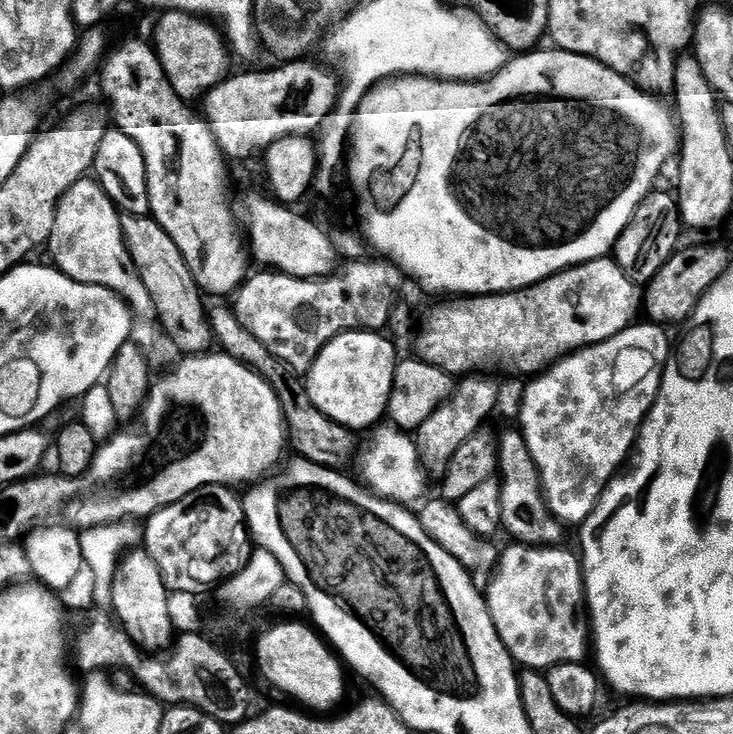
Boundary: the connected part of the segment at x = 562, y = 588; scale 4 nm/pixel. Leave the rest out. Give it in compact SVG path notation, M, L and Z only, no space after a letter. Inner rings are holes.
M519 542L509 543L509 548L499 553L498 567L491 573L492 585L486 588L486 599L488 601L488 609L490 610L490 618L494 618L494 626L498 630L498 634L502 638L502 642L506 646L508 653L512 655L517 665L537 670L549 670L558 666L560 663L581 663L585 659L583 657L590 652L590 621L586 611L586 597L584 594L584 565L581 557L575 551L567 552L564 546L541 546L538 544L522 544Z

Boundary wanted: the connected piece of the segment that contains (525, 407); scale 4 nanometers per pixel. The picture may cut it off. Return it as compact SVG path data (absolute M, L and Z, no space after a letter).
M655 322L633 323L631 328L627 328L625 332L620 332L614 338L604 340L601 344L589 344L586 348L568 353L563 360L556 361L547 370L533 375L532 380L524 388L524 397L520 400L520 424L519 431L524 433L526 438L526 446L530 450L530 454L534 458L534 466L540 471L540 487L544 490L544 501L548 504L548 509L552 511L552 515L565 526L579 526L589 516L594 509L596 503L600 501L600 496L606 490L606 486L625 467L624 459L633 455L636 441L640 434L640 428L644 425L644 419L648 416L648 412L654 406L654 402L660 397L660 383L664 377L664 367L670 363L670 352L668 356L668 336L663 327Z

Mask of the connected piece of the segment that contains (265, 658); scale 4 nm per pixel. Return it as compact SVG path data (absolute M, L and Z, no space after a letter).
M276 624L269 632L261 634L260 641L256 644L256 656L260 659L260 668L264 671L265 678L278 691L301 700L296 701L301 705L309 704L304 705L309 709L332 708L344 696L345 669L337 653L325 643L315 627L307 628L304 624Z

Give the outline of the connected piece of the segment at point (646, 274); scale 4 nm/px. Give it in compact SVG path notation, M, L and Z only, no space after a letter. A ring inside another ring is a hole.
M654 190L638 206L634 218L622 230L614 249L616 265L637 284L647 285L655 278L658 270L666 266L666 262L681 247L680 231L685 231L686 225L680 216L680 202L675 195Z

